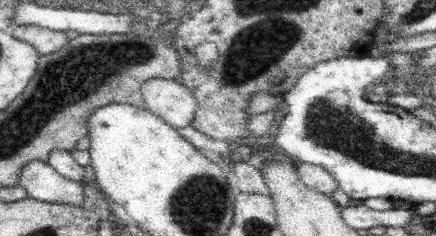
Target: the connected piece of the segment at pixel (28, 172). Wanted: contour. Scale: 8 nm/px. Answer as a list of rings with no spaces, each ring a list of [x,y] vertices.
[[[31,161],[21,167],[17,184],[21,185],[32,199],[85,208],[85,185],[80,181],[64,179],[43,161]]]

